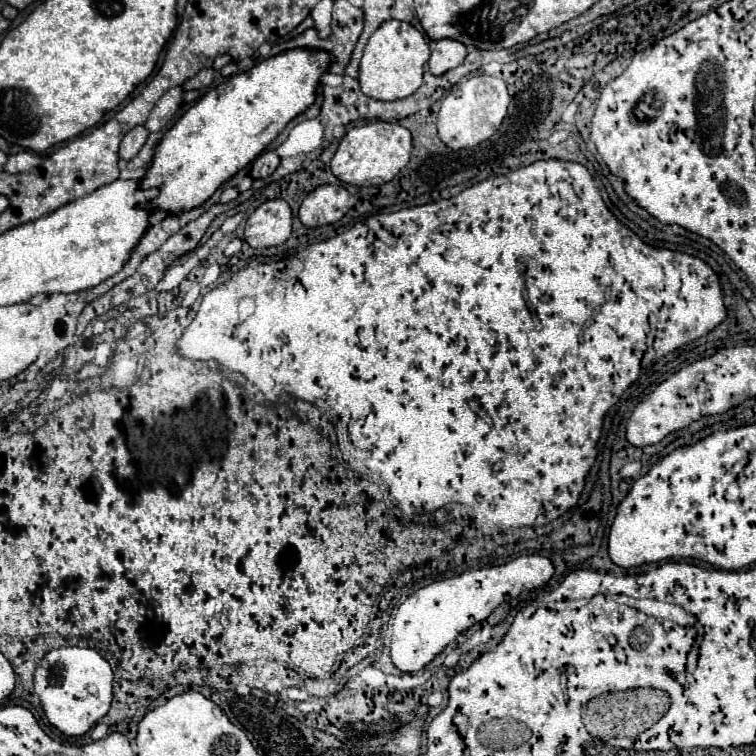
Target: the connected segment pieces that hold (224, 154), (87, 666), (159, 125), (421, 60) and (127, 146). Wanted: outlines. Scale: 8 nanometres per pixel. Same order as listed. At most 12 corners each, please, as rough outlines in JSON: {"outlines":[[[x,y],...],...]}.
{"outlines":[[[289,50],[163,134],[139,208],[205,204],[311,106],[331,54]],[[53,648],[35,670],[47,720],[83,736],[113,700],[93,648]],[[181,86],[167,90],[149,114],[147,128],[161,130],[182,104]],[[385,20],[359,64],[361,92],[401,100],[421,84],[431,48]],[[145,126],[129,130],[121,142],[121,158],[131,160],[147,142]]]}

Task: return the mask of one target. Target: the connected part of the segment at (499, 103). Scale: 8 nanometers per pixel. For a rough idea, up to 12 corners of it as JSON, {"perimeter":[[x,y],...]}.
{"perimeter":[[465,78],[441,102],[439,138],[475,148],[497,132],[501,78]]}

